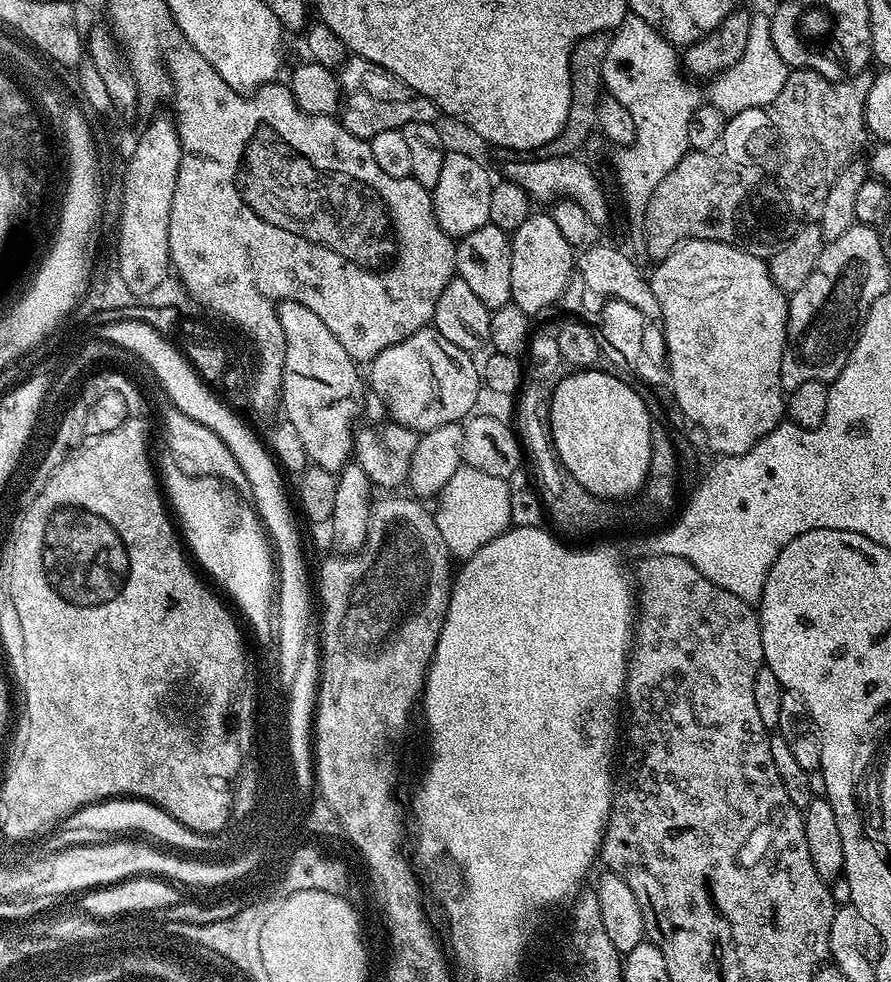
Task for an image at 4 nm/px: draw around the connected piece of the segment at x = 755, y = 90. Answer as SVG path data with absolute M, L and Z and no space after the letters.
M753 15L750 26L750 38L746 41L746 50L730 70L726 70L720 76L715 77L707 85L707 99L718 110L722 110L725 117L737 116L742 110L751 108L765 109L778 98L782 86L786 86L786 78L789 74L789 67L786 62L782 62L782 54L774 48L774 38L772 37L772 21L767 15Z

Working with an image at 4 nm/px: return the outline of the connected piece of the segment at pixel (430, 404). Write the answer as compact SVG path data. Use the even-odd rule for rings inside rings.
M435 327L419 328L414 335L375 356L370 361L369 368L372 369L366 372L366 380L371 391L380 396L387 408L387 415L395 423L423 434L447 424L460 424L473 411L471 408L476 404L476 395L482 392L482 372L472 358L471 351L460 349L444 338Z

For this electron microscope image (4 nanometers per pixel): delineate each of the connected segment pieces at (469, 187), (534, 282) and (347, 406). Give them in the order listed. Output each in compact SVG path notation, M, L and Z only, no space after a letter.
M445 151L438 186L430 189L432 209L440 229L447 236L459 238L466 234L474 234L474 230L489 224L490 190L493 183L493 177L488 177L487 170L474 157L467 156L464 152Z
M533 211L531 216L518 226L518 230L511 233L512 253L510 254L510 286L512 287L511 303L516 304L530 318L535 312L544 312L552 303L559 301L568 289L574 271L574 249L562 238L562 233L554 222L554 218L547 211Z
M286 300L276 313L282 322L282 334L286 334L284 380L280 384L283 419L294 422L312 464L339 473L353 459L352 420L362 416L365 377L356 369L357 361L346 354L342 342L330 334L326 322L314 310L306 310L302 302Z

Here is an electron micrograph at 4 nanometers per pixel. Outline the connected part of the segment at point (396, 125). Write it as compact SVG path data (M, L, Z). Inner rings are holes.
M349 55L338 68L338 79L342 97L342 123L346 130L350 130L350 134L354 134L360 140L372 141L376 134L396 129L403 130L407 124L414 122L437 123L438 109L434 102L430 102L430 98L418 94L413 88L400 81L394 73L387 72L382 66L378 66L366 58Z

